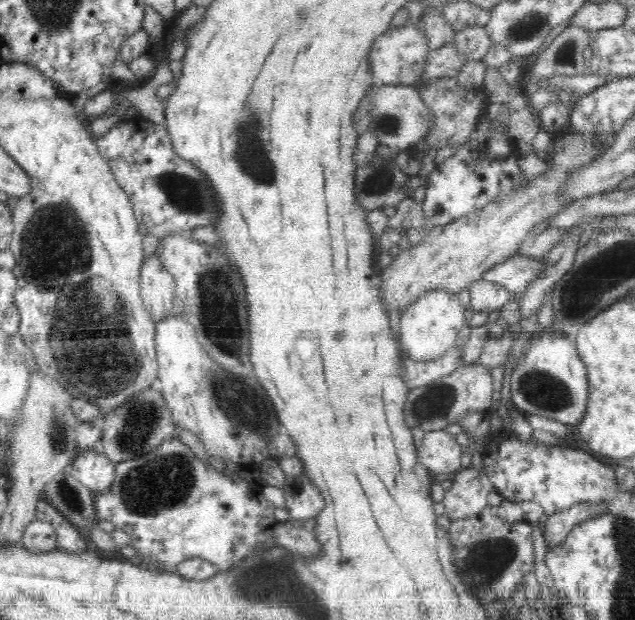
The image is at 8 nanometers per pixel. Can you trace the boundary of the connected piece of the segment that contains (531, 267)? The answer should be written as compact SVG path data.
M517 254L484 272L481 280L495 282L514 296L524 290L528 281L534 280L543 267L543 257L533 258Z

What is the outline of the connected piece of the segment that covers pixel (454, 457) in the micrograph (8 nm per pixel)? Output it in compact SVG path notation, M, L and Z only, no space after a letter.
M444 429L427 432L422 444L419 444L417 447L417 455L418 462L423 464L433 477L437 474L453 475L461 470L463 465L468 462L463 454L461 446L458 444L458 441Z

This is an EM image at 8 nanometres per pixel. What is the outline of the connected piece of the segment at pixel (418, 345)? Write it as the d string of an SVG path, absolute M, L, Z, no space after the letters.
M444 289L425 292L410 304L400 318L397 339L401 354L418 362L428 362L444 356L454 347L458 334L465 329L468 319L469 313L455 293Z

